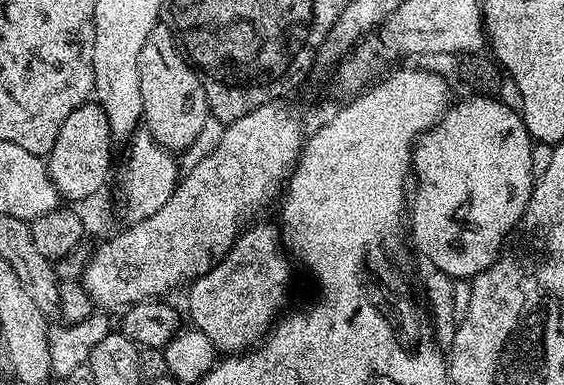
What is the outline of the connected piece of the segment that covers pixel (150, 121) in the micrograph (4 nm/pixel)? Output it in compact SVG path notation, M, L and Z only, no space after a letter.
M157 25L146 37L140 58L140 84L142 85L142 105L144 106L143 126L167 151L182 153L198 137L202 125L210 118L206 93L202 81L192 70L183 51L176 46L172 30Z

